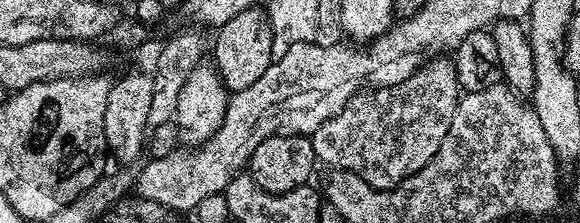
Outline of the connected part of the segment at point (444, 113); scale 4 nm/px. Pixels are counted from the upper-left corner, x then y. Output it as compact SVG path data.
M432 57L404 83L394 87L363 89L329 121L309 136L320 164L351 171L376 191L390 191L429 162L441 149L453 113L461 98L455 64L447 57Z

